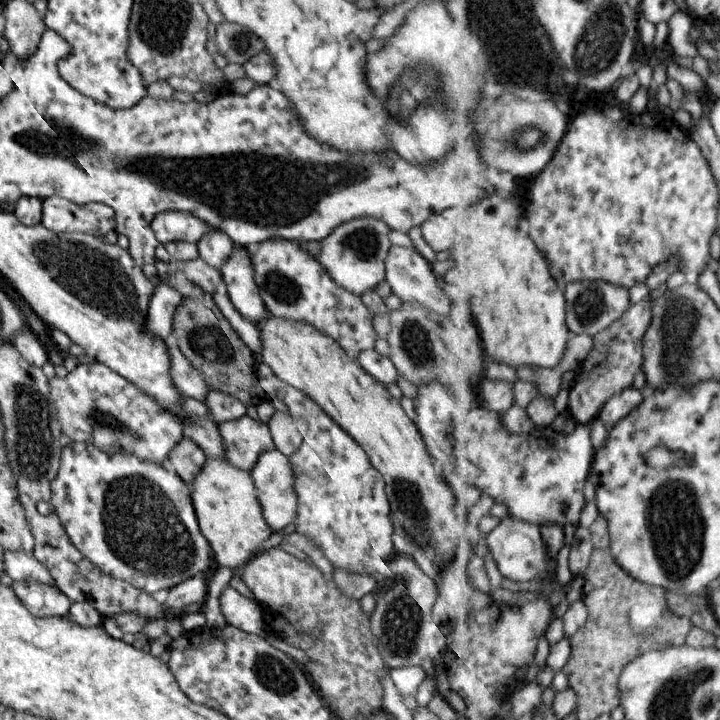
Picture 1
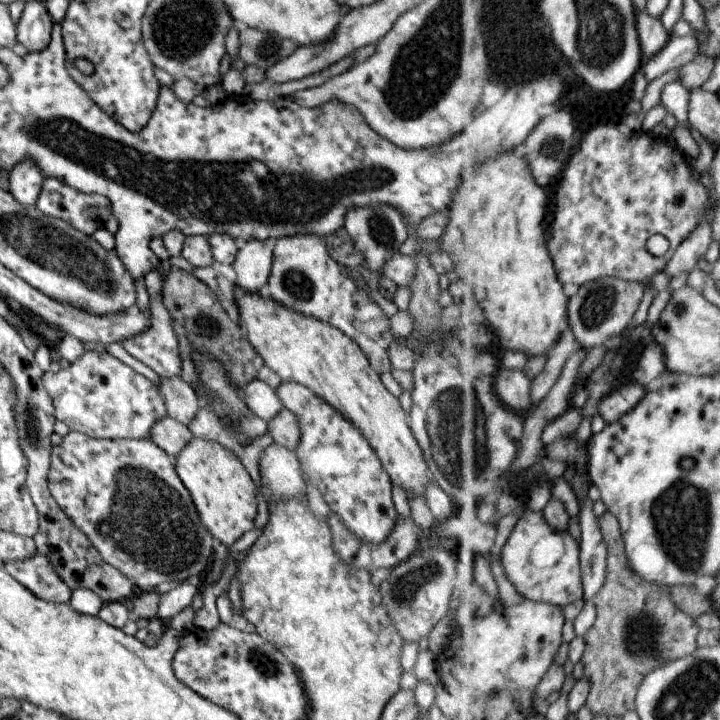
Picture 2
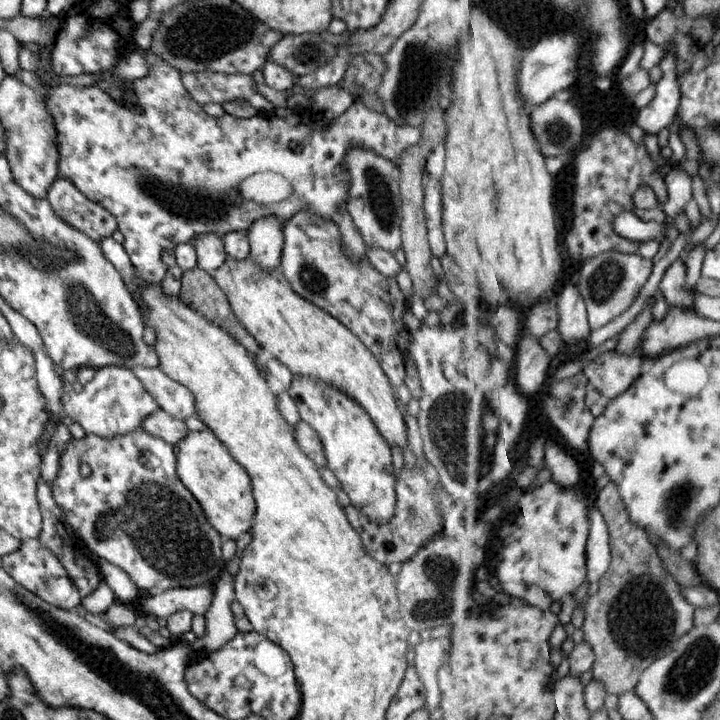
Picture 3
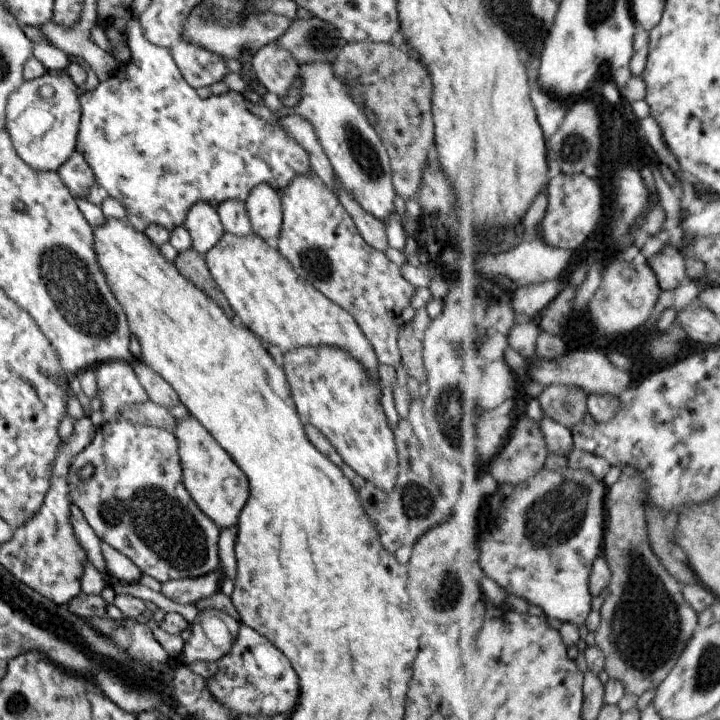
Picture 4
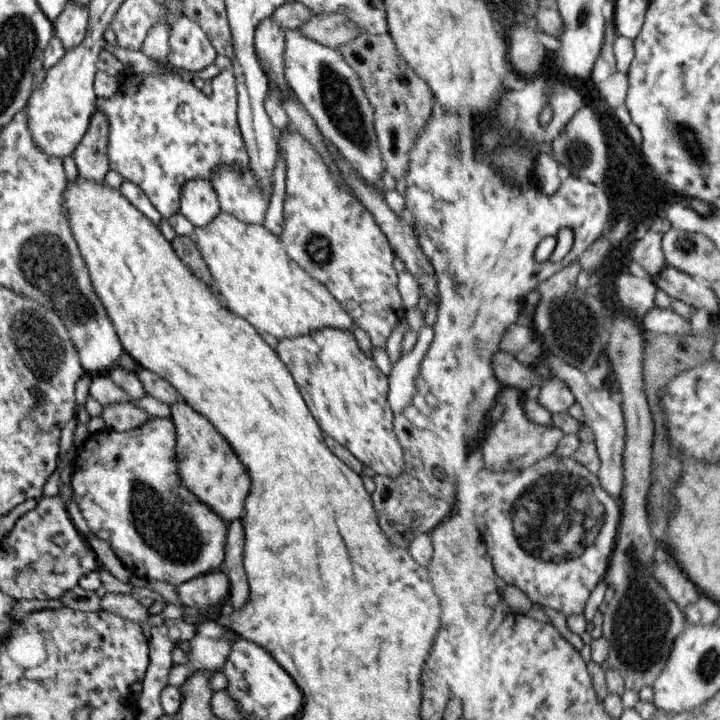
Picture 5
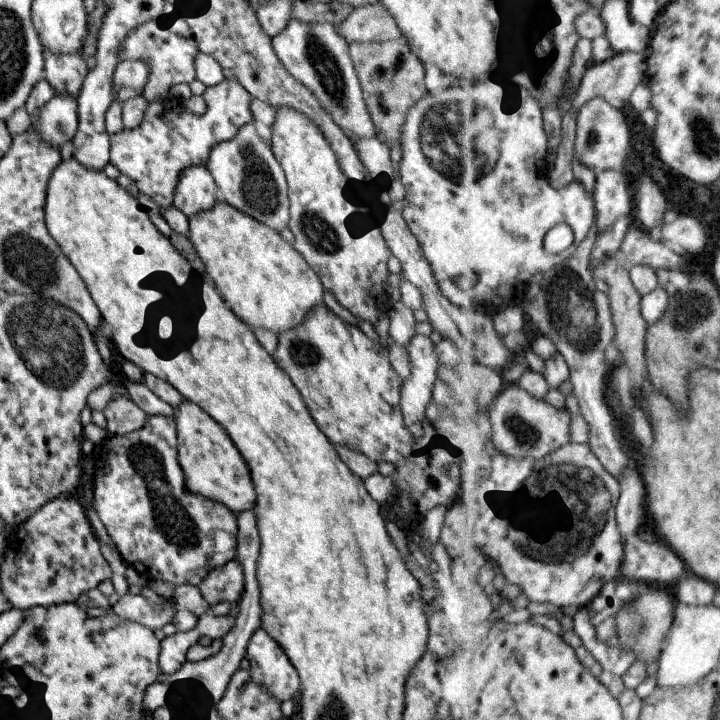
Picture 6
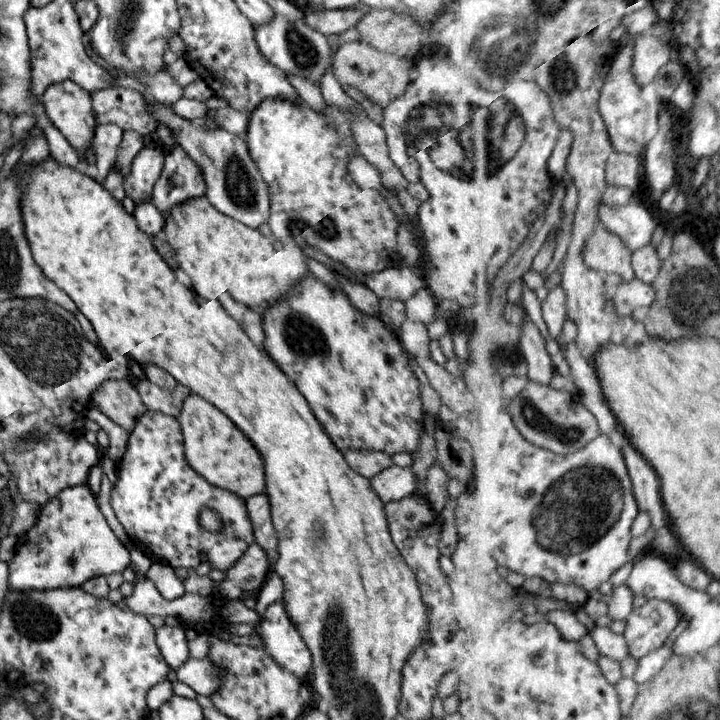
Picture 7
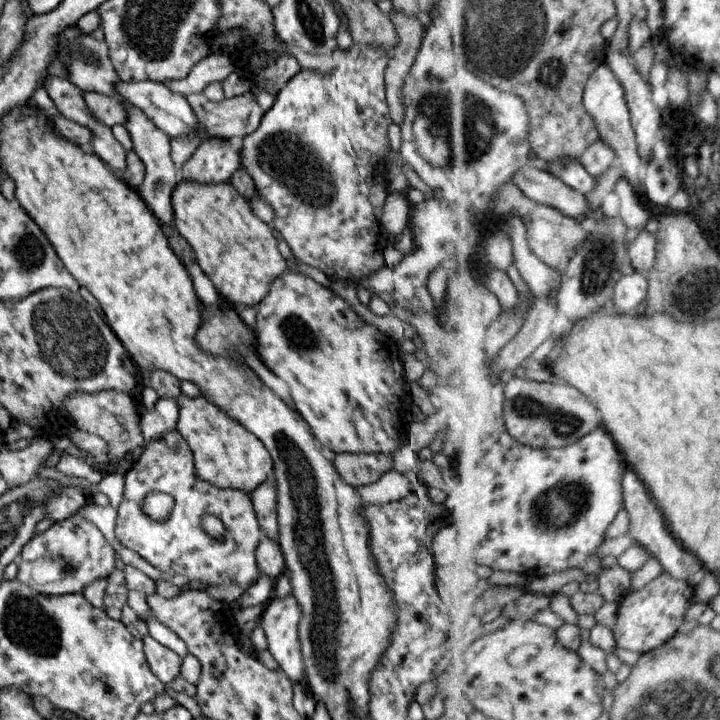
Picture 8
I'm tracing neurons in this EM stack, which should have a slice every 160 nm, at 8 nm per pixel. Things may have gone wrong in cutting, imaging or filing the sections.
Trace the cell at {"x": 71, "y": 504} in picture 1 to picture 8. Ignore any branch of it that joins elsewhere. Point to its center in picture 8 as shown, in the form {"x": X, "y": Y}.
{"x": 179, "y": 546}

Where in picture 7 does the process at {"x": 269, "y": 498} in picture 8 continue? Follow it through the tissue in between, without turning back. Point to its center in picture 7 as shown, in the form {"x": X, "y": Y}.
{"x": 257, "y": 506}

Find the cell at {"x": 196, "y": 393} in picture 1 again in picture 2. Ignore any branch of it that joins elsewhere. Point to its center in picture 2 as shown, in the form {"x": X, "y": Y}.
{"x": 157, "y": 346}

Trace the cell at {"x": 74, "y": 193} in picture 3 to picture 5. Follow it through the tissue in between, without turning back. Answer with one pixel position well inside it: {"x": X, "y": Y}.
{"x": 91, "y": 155}

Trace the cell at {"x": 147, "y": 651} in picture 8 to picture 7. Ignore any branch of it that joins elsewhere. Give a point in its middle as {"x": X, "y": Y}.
{"x": 171, "y": 641}

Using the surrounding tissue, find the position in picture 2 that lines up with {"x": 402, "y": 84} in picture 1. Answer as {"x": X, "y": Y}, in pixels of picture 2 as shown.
{"x": 409, "y": 93}

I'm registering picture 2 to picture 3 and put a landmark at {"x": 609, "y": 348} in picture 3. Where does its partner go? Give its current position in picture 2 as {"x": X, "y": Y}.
{"x": 608, "y": 364}

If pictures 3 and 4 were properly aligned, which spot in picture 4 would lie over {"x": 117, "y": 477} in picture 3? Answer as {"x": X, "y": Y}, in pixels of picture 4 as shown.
{"x": 117, "y": 472}

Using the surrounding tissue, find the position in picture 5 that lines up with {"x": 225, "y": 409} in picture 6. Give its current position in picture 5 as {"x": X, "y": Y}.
{"x": 222, "y": 403}

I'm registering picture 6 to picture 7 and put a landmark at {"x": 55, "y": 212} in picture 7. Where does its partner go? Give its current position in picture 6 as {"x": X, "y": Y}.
{"x": 69, "y": 199}

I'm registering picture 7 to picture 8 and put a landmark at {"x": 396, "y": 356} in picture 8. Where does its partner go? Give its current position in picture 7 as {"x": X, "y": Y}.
{"x": 410, "y": 348}

